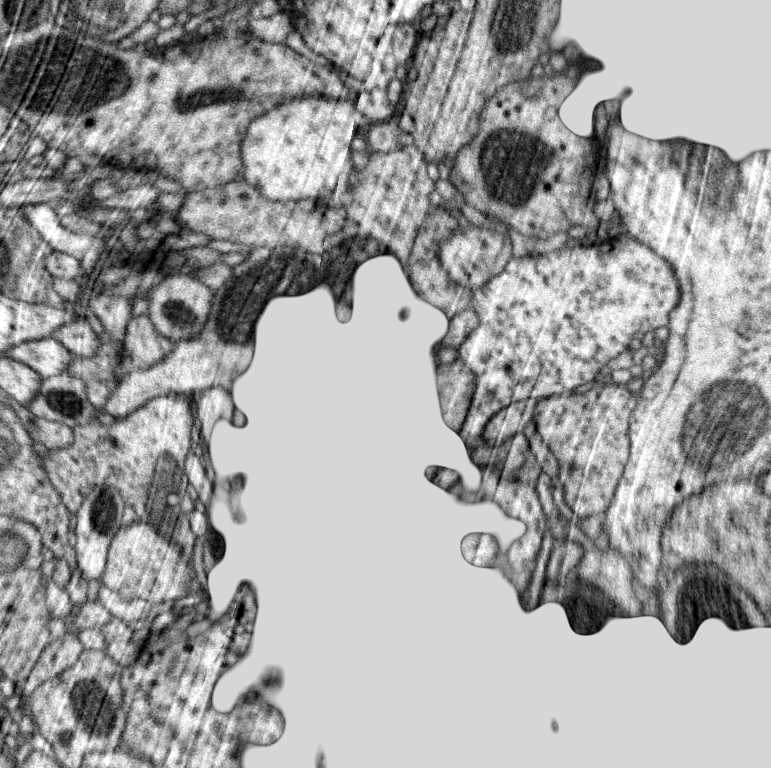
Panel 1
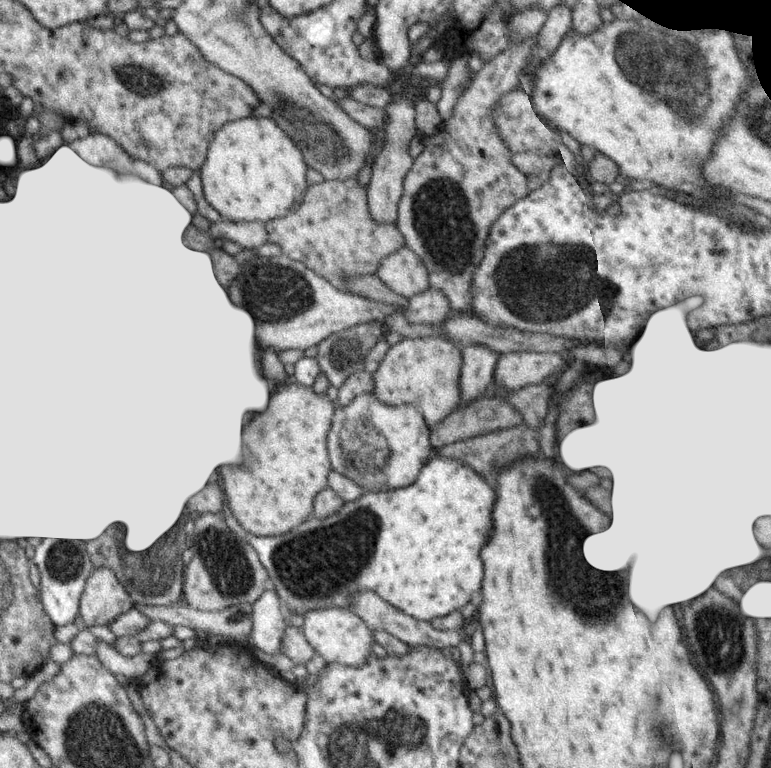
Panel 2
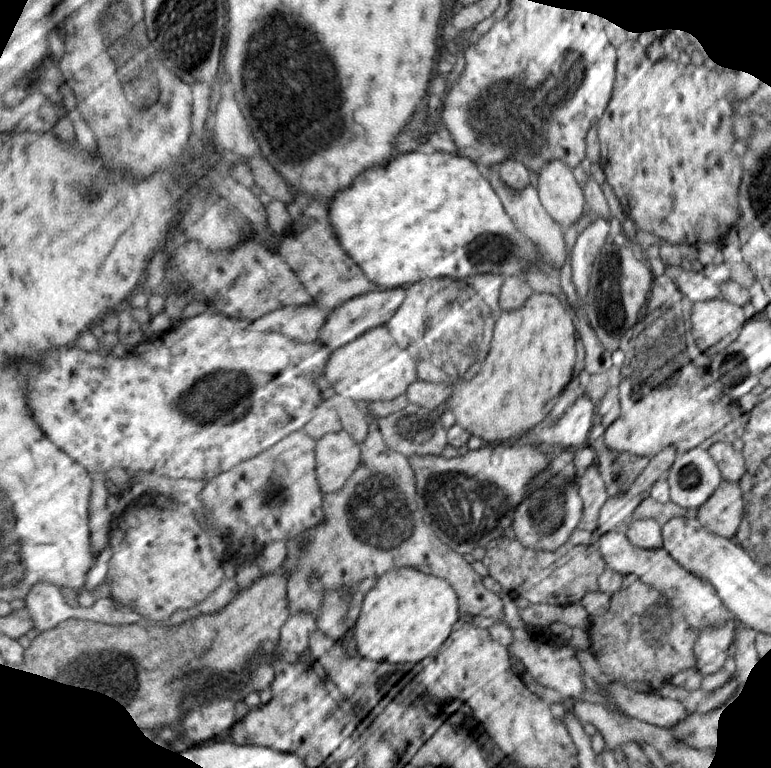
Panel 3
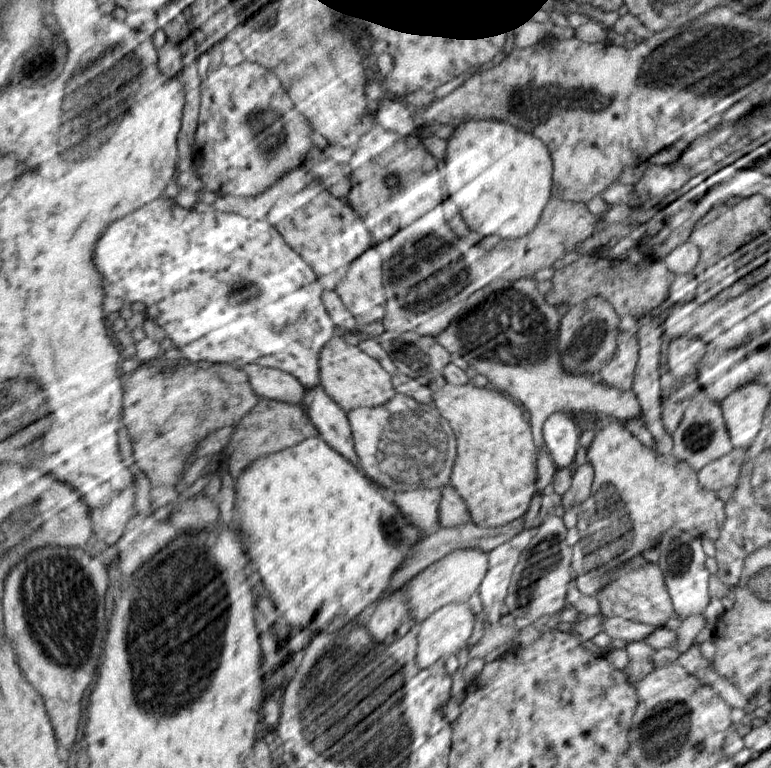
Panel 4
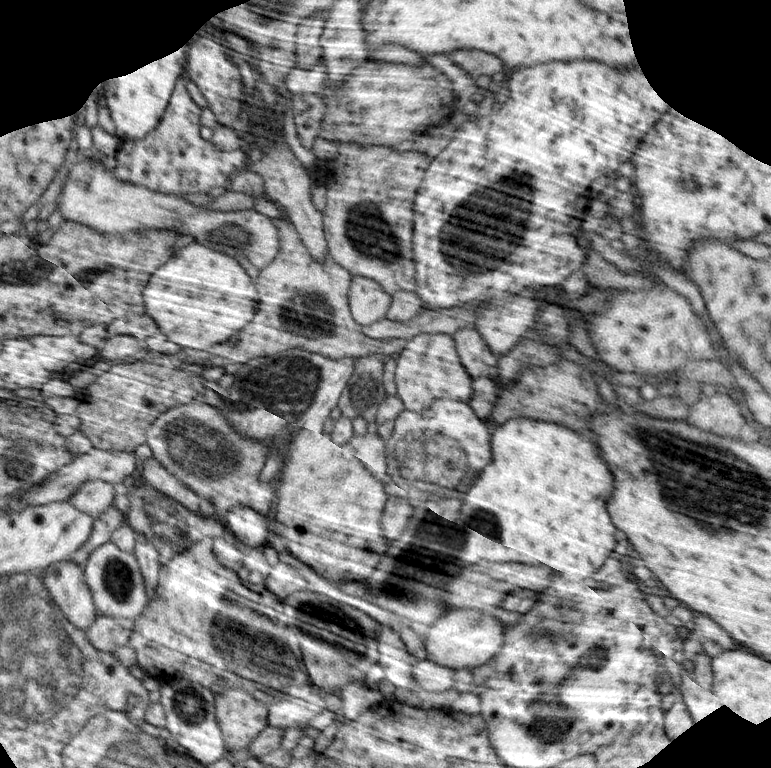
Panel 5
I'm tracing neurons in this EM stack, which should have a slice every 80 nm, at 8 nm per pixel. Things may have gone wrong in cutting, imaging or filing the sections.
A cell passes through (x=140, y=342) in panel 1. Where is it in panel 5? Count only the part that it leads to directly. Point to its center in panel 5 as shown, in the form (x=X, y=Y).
(x=155, y=476)

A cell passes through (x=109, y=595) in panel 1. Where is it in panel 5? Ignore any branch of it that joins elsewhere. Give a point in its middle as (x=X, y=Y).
(x=285, y=714)

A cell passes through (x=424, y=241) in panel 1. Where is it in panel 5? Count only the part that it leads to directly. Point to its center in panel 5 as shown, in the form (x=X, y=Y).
(x=367, y=304)

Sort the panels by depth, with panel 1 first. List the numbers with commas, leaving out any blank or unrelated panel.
1, 4, 3, 5, 2

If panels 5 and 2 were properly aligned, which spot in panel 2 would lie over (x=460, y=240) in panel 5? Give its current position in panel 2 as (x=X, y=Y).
(x=519, y=278)

